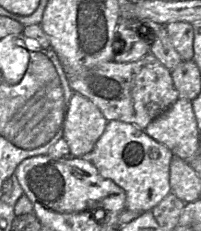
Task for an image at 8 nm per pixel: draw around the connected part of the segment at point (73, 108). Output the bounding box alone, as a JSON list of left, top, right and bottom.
[63,91,107,156]

